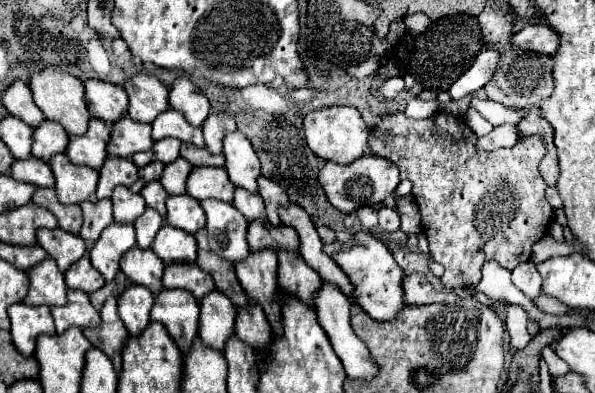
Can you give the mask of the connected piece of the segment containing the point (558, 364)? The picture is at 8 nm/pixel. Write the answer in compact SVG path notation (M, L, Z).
M545 347L541 353L543 353L543 359L545 359L545 363L547 363L547 367L549 367L549 373L551 373L553 377L555 377L555 375L565 375L565 373L569 371L567 363L565 363L563 359L559 359L551 347Z

